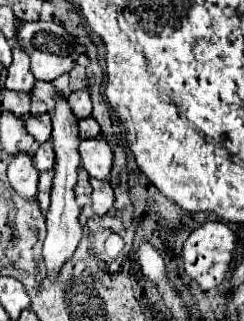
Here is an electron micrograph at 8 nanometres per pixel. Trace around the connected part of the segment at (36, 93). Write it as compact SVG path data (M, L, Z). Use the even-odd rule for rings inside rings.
M36 82L32 90L32 116L40 116L54 108L54 86L52 82Z

